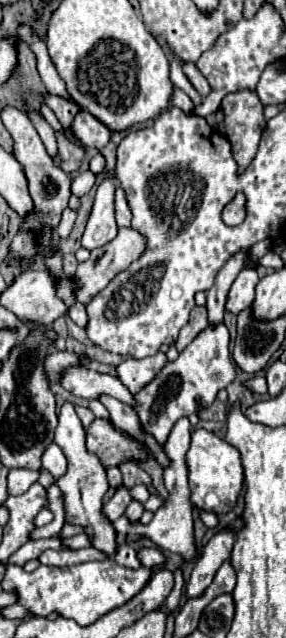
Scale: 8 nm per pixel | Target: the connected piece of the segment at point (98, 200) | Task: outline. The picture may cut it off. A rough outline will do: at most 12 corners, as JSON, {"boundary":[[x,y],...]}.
{"boundary":[[115,177],[97,185],[93,211],[81,239],[87,251],[117,233]]}

